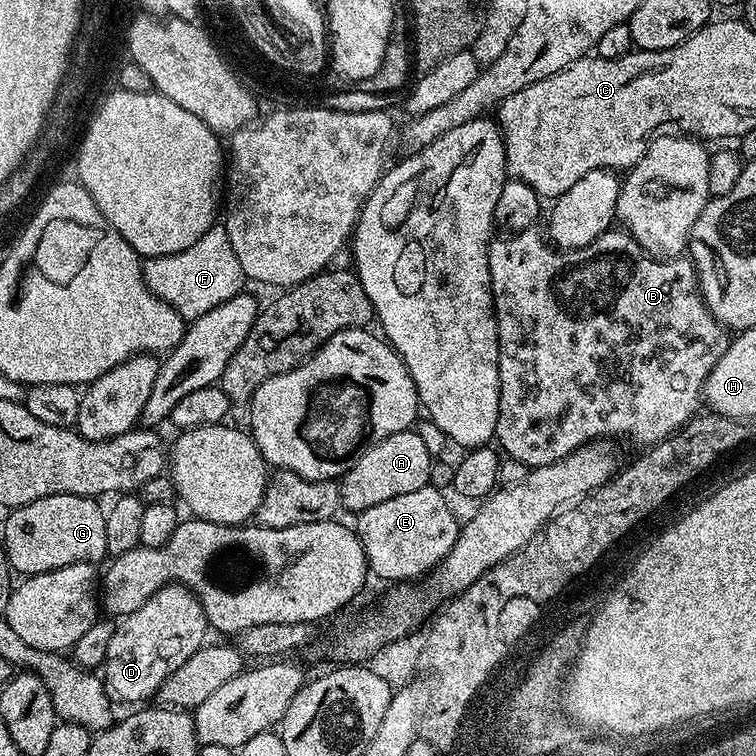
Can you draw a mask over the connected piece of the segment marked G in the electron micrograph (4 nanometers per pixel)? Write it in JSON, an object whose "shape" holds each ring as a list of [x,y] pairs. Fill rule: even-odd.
{"shape":[[[54,494],[11,509],[4,524],[2,551],[8,555],[13,573],[25,578],[71,563],[99,565],[99,560],[108,556],[105,509],[100,504],[99,499],[91,496]]]}

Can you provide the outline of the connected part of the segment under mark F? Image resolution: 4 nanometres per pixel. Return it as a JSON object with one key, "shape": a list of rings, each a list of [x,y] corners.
{"shape":[[[220,222],[206,230],[194,246],[186,246],[186,250],[178,254],[149,256],[143,266],[144,280],[150,291],[178,310],[188,322],[197,320],[206,310],[214,310],[214,306],[222,306],[226,298],[234,298],[246,284],[242,266],[238,266],[238,254],[234,254],[234,246],[230,246],[230,238],[226,238],[226,230]]]}

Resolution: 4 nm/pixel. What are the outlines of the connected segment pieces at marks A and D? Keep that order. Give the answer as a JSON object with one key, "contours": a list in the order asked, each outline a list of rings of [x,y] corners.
{"contours":[[[[416,430],[390,434],[374,446],[370,446],[352,464],[351,468],[339,477],[340,503],[352,514],[359,514],[386,498],[398,498],[398,494],[410,494],[410,490],[429,487],[432,480],[434,459],[428,453],[428,444]]],[[[168,584],[160,587],[130,615],[123,617],[114,627],[110,643],[107,646],[107,657],[102,665],[102,676],[107,694],[114,702],[138,702],[151,699],[162,682],[182,666],[190,655],[196,653],[207,641],[206,634],[210,632],[208,619],[203,606],[195,594],[184,584]]]]}

